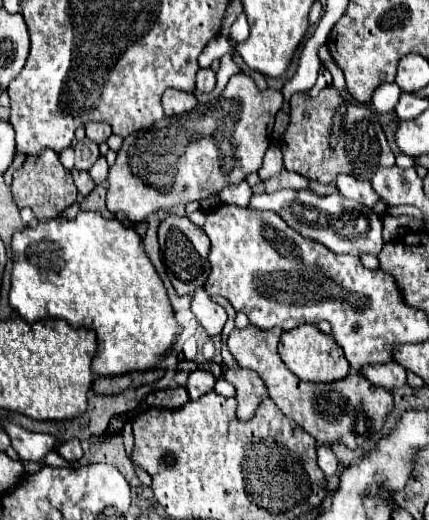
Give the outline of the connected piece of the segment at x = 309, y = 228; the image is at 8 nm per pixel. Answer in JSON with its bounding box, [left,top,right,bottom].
[249,190,383,256]

